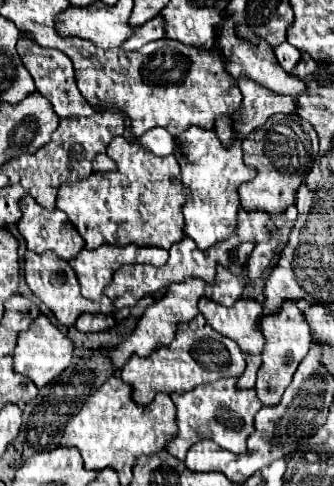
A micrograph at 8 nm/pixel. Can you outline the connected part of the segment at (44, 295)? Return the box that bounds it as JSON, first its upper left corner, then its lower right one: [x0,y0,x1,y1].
[24,250,100,326]

